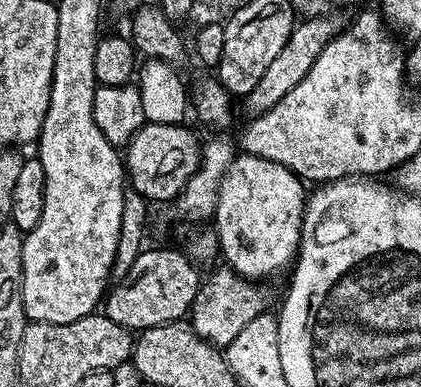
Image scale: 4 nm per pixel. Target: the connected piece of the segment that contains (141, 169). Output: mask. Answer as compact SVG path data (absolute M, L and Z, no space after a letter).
M145 123L134 135L134 139L130 139L130 143L126 147L126 177L130 182L131 188L135 192L143 193L149 202L168 201L175 202L176 196L183 191L190 179L198 171L200 166L200 154L202 152L202 141L199 141L190 130L187 124L178 125L154 125Z

